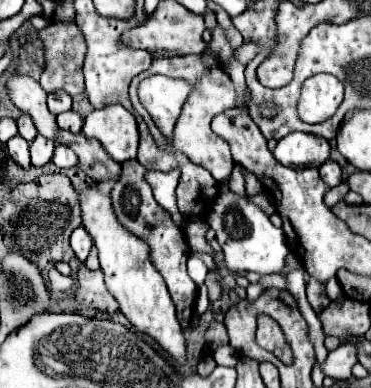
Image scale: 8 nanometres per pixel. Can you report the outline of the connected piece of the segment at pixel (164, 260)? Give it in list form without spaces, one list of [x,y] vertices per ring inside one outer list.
[[[127,161],[123,165],[123,173],[119,181],[113,185],[111,191],[111,205],[117,215],[117,221],[133,235],[143,239],[151,249],[151,263],[161,273],[161,277],[167,283],[167,289],[171,293],[171,299],[177,307],[177,319],[183,329],[187,329],[191,323],[191,317],[195,315],[195,299],[197,299],[197,285],[187,275],[187,259],[191,255],[187,241],[183,239],[183,231],[171,221],[171,215],[155,201],[149,183],[145,181],[145,167],[137,165],[137,161]]]

